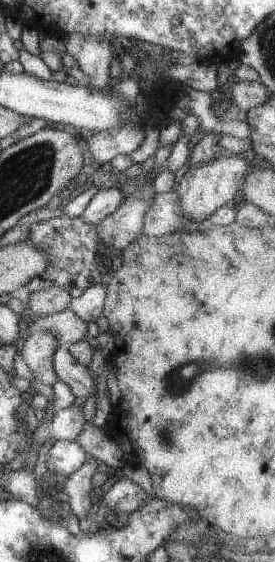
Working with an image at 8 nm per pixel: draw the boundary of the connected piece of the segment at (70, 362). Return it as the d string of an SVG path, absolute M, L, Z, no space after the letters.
M62 344L54 354L54 368L58 380L72 389L75 401L84 406L89 396L96 395L96 384L89 369L79 364L75 357L68 351L66 345Z

